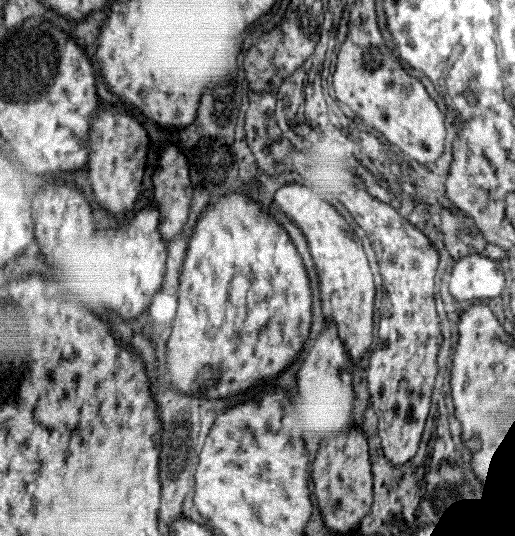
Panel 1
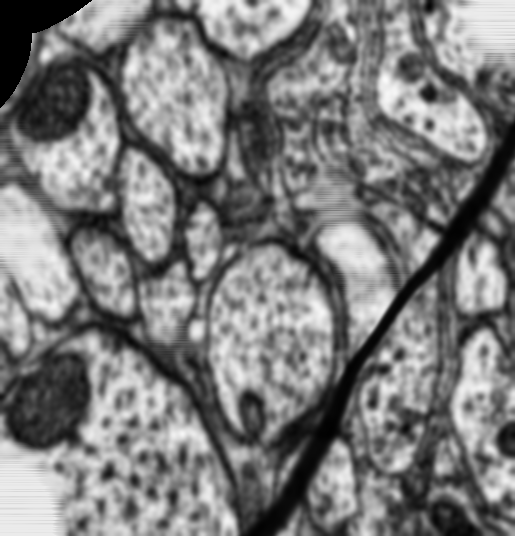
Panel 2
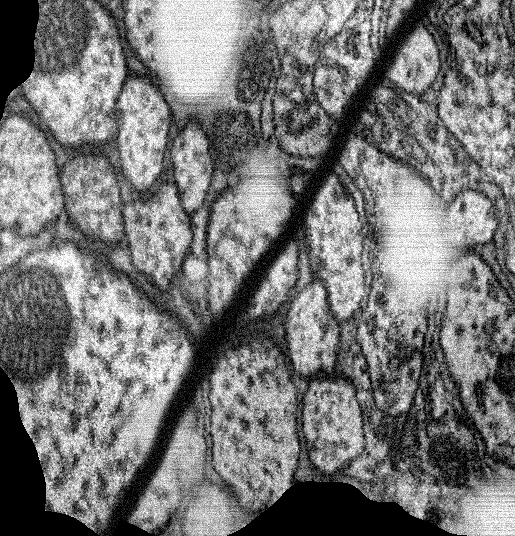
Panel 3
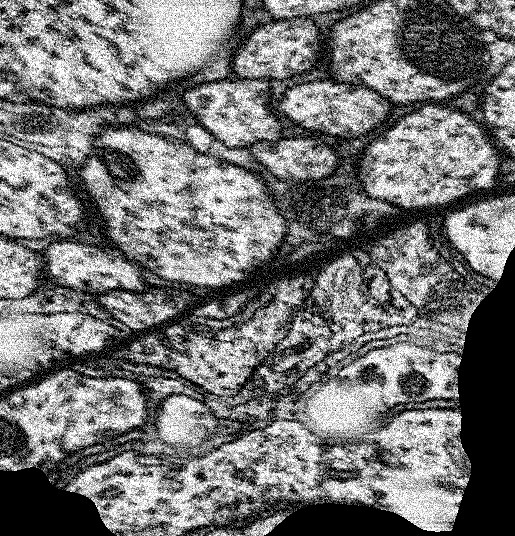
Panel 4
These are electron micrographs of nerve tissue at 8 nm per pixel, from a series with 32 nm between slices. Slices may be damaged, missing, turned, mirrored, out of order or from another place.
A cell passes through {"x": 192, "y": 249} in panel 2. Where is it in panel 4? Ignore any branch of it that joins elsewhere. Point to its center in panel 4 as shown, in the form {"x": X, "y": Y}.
{"x": 311, "y": 158}

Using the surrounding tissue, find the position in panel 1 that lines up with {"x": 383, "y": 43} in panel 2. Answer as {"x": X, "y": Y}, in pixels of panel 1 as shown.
{"x": 346, "y": 25}

